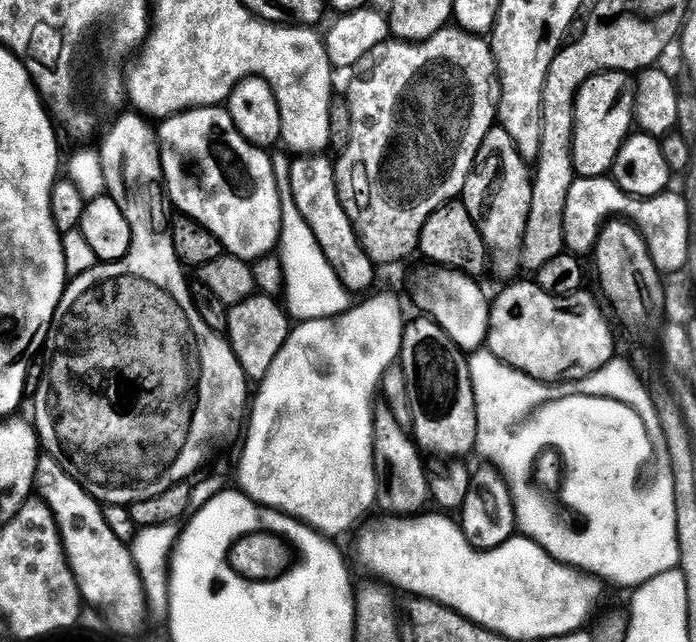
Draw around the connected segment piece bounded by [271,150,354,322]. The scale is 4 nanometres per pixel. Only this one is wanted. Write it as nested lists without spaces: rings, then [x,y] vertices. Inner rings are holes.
[[[276,150],[271,153],[274,174],[280,191],[282,202],[282,226],[280,228],[280,243],[278,257],[284,267],[284,300],[283,307],[293,321],[327,320],[343,317],[349,308],[353,307],[354,296],[348,287],[340,280],[339,274],[328,261],[326,254],[320,249],[314,230],[302,218],[302,210],[298,210],[298,202],[294,202],[294,182],[290,182],[293,157],[287,151]]]

